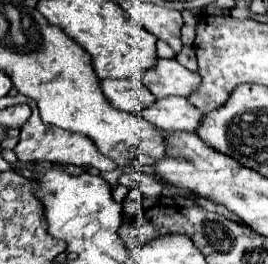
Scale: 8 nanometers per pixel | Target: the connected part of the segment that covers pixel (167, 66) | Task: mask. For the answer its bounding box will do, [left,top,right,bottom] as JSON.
[138,58,200,100]

